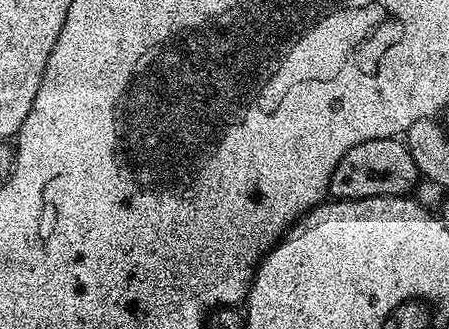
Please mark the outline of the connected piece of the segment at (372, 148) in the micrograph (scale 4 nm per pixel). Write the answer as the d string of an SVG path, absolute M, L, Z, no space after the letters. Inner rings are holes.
M391 137L366 140L350 149L341 159L341 163L337 163L329 179L329 193L336 201L404 196L415 189L419 176L413 157L402 140Z

